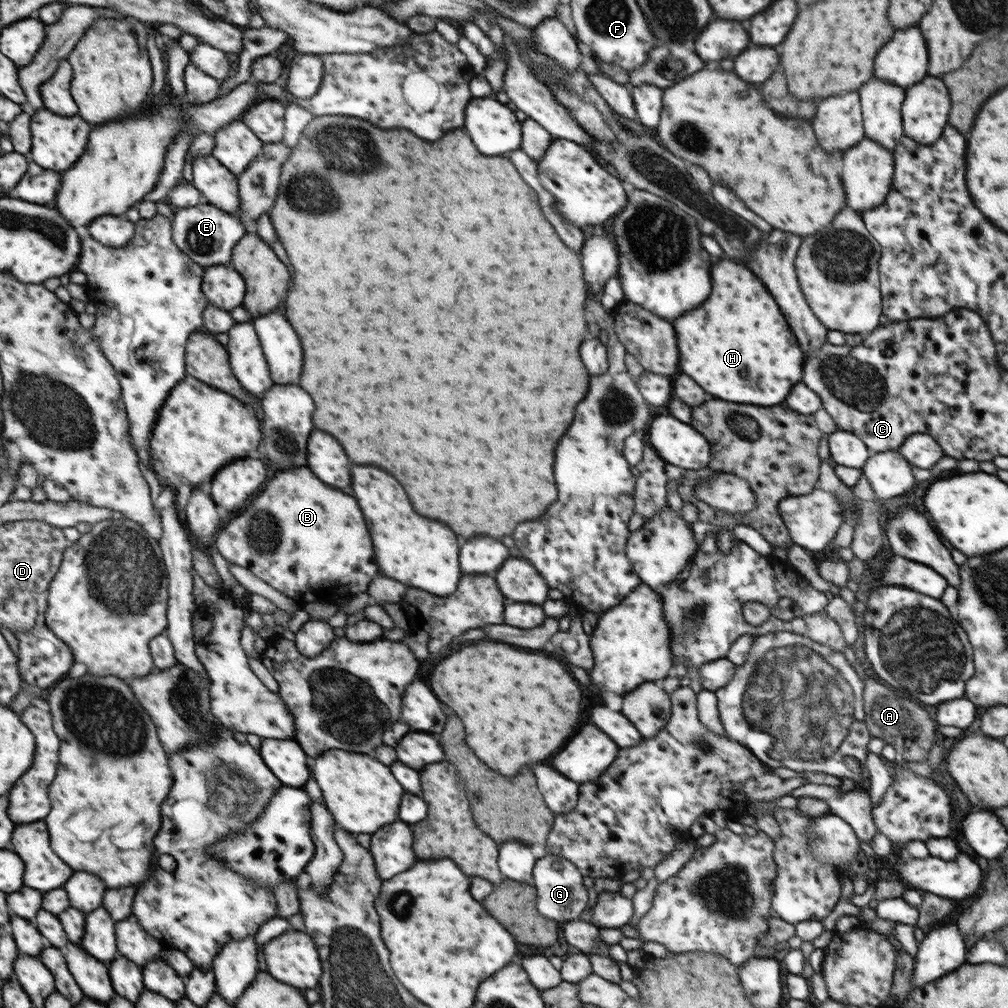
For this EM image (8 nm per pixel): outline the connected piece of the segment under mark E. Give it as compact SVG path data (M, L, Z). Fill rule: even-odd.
M210 202L190 208L179 208L175 212L175 241L194 262L206 268L232 264L235 248L252 231L248 230L240 217Z

